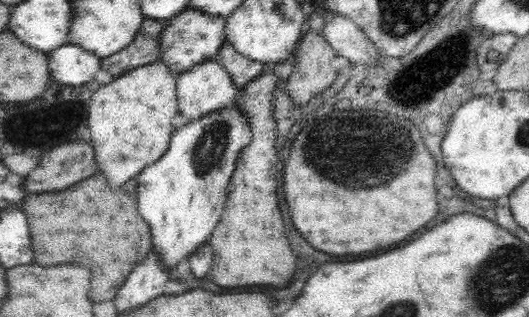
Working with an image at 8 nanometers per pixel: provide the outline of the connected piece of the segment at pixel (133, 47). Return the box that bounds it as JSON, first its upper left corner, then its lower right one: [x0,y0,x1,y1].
[100,18,168,78]

